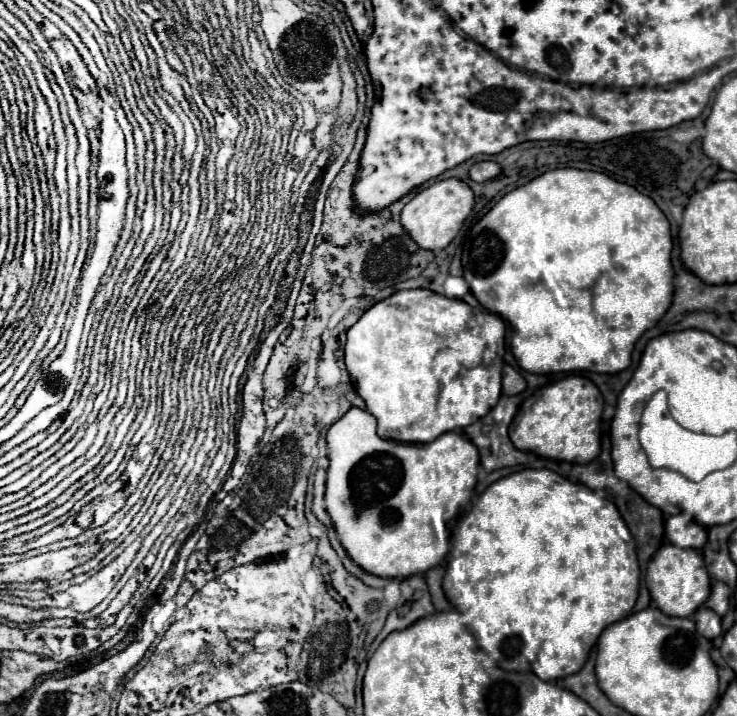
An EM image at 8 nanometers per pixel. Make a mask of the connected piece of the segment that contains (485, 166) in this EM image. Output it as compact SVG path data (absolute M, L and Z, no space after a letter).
M479 161L479 163L475 163L475 165L471 167L471 171L469 171L471 179L473 179L473 181L479 181L479 183L489 181L489 179L497 177L499 173L501 173L501 167L499 167L495 161Z

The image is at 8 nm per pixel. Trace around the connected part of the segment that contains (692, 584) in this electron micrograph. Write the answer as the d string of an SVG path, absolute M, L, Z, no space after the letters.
M671 543L663 545L651 559L647 567L647 587L653 603L671 617L691 617L709 597L711 579L705 571L703 557L693 549L673 547Z

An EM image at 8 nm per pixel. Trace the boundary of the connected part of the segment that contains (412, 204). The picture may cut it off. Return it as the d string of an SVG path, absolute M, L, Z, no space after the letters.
M443 179L433 183L431 187L425 187L423 191L419 191L401 211L401 223L405 223L407 233L415 239L415 243L421 249L443 249L447 247L455 235L459 233L459 229L463 227L463 221L469 217L471 209L475 205L475 195L471 191L471 187L461 181L461 179Z

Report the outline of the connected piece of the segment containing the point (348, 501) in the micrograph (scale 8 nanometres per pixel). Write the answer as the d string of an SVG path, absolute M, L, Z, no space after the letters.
M351 407L327 431L327 481L325 511L339 535L347 555L371 575L385 579L407 579L433 569L449 553L453 517L458 519L463 505L471 501L479 451L461 433L449 431L433 443L397 443L377 437L377 421L371 413Z

